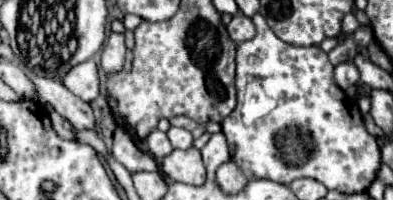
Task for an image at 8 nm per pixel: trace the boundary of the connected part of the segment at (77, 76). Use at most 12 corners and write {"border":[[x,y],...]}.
{"border":[[93,60],[67,72],[63,84],[85,102],[99,96],[99,74]]}

